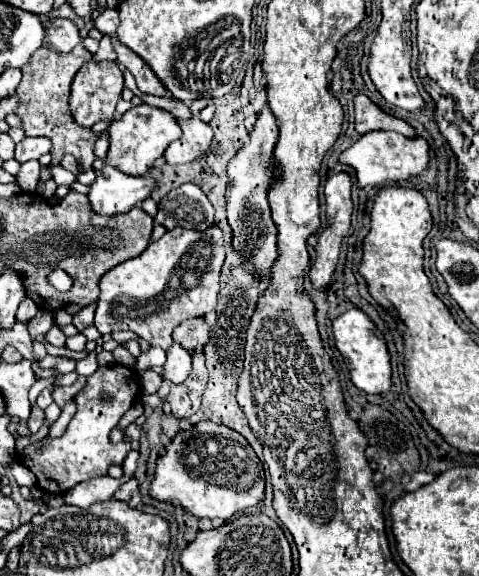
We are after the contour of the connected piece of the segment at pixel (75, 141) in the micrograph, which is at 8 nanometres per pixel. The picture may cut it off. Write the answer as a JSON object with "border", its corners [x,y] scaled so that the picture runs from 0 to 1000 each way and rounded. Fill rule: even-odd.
{"border":[[[167,75],[163,82],[154,82],[154,89],[146,92],[121,92],[96,78],[88,78],[63,102],[63,109],[54,116],[46,116],[46,141],[33,155],[38,168],[42,168],[42,186],[33,193],[33,200],[46,207],[46,224],[58,238],[100,238],[109,245],[109,283],[104,286],[125,286],[129,269],[154,269],[159,280],[167,280],[167,286],[175,290],[175,297],[184,297],[200,276],[196,269],[196,248],[205,241],[205,234],[196,234],[188,224],[167,220],[150,200],[146,200],[146,186],[142,186],[142,165],[146,165],[146,148],[154,130],[163,127],[163,120],[184,109],[196,95]]]}

